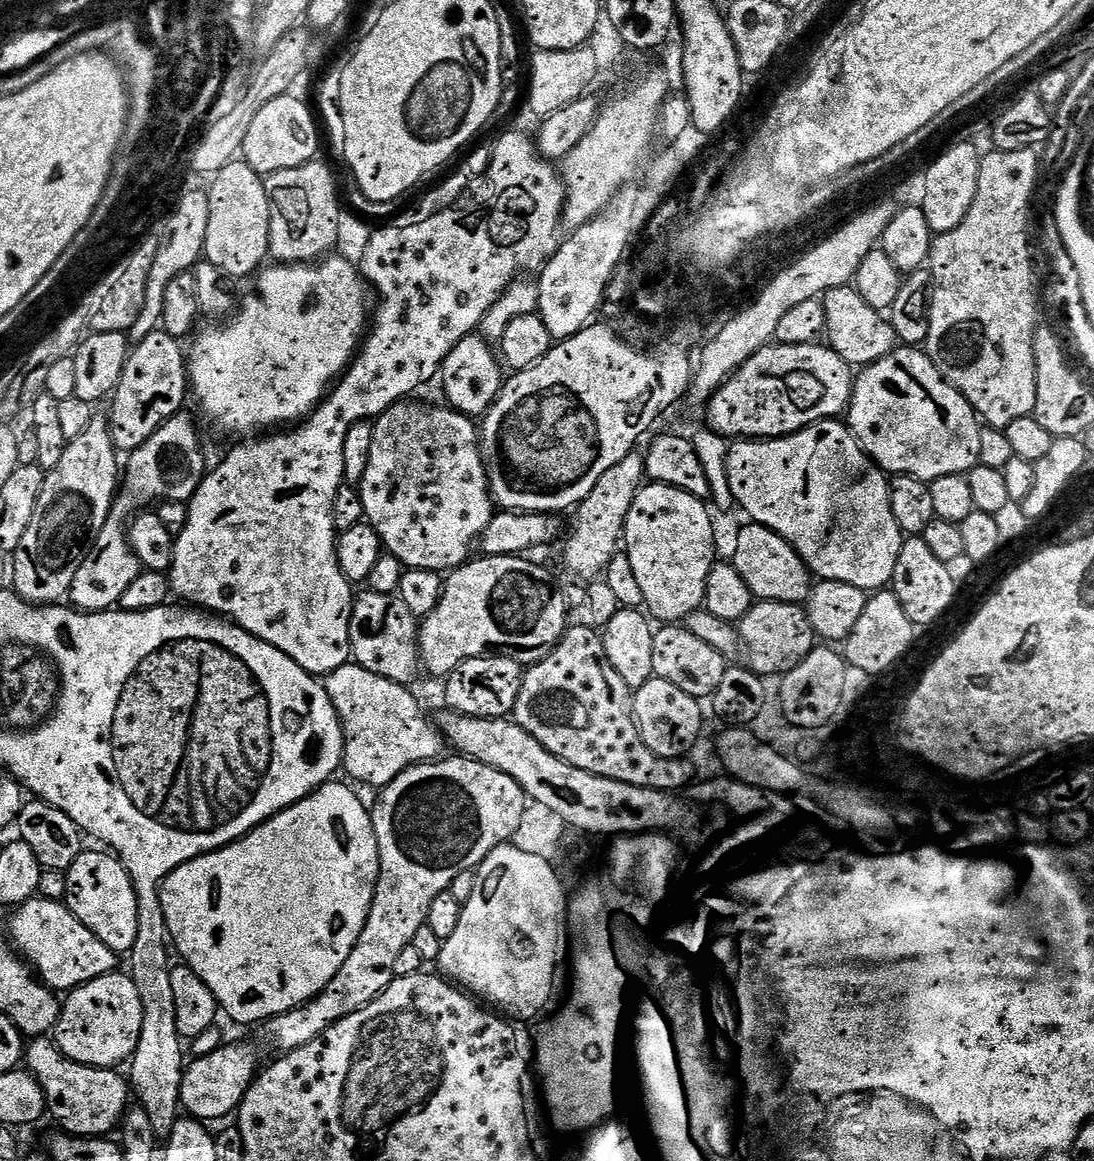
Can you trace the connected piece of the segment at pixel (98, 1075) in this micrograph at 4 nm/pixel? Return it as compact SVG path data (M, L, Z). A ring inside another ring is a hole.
M35 1037L25 1047L25 1067L39 1082L45 1094L47 1113L58 1122L63 1133L83 1137L107 1137L108 1131L114 1129L124 1119L130 1107L130 1084L123 1075L119 1076L116 1068L87 1068L85 1064L67 1059L49 1037Z

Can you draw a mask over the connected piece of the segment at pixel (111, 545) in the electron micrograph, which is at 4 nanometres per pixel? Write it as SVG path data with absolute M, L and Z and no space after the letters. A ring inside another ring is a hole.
M184 410L177 412L149 440L142 442L142 446L127 453L128 468L126 464L122 472L122 487L115 497L112 512L106 518L102 530L96 535L91 548L84 556L82 566L78 566L78 574L74 574L72 589L67 594L71 607L86 612L115 609L119 605L122 594L130 586L130 582L134 582L134 578L138 578L142 571L134 550L128 545L128 525L133 515L157 502L187 502L192 499L198 486L204 481L206 467L204 468L204 452L200 449L200 432L196 429L195 422L186 413L187 411Z

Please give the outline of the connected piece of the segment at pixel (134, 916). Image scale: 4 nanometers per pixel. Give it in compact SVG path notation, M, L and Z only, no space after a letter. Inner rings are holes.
M84 850L78 858L74 858L74 862L68 867L66 873L66 892L63 903L77 916L83 926L91 930L99 940L106 942L106 946L110 946L112 952L128 954L134 946L134 938L138 938L138 898L130 874L124 868L124 863L111 851L100 851L104 852Z

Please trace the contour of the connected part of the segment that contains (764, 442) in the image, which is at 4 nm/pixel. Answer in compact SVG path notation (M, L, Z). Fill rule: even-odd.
M825 418L815 420L814 423L799 428L789 436L773 436L771 438L740 438L729 447L728 450L728 476L730 490L733 492L735 503L748 515L749 521L762 524L774 530L782 538L789 540L798 550L802 559L808 564L813 573L830 580L846 580L851 584L857 584L865 590L876 590L887 585L892 578L892 571L898 562L898 554L902 550L906 539L905 533L900 531L898 522L894 518L894 510L890 510L890 490L888 489L889 477L864 451L860 441L857 440L852 429L840 418Z

